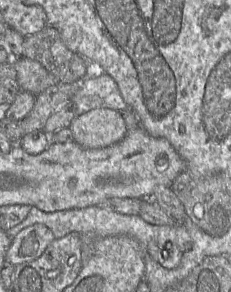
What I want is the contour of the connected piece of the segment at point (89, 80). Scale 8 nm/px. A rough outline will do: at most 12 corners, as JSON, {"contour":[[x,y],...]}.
{"contour":[[93,71],[76,83],[76,116],[128,108],[115,80]]}

